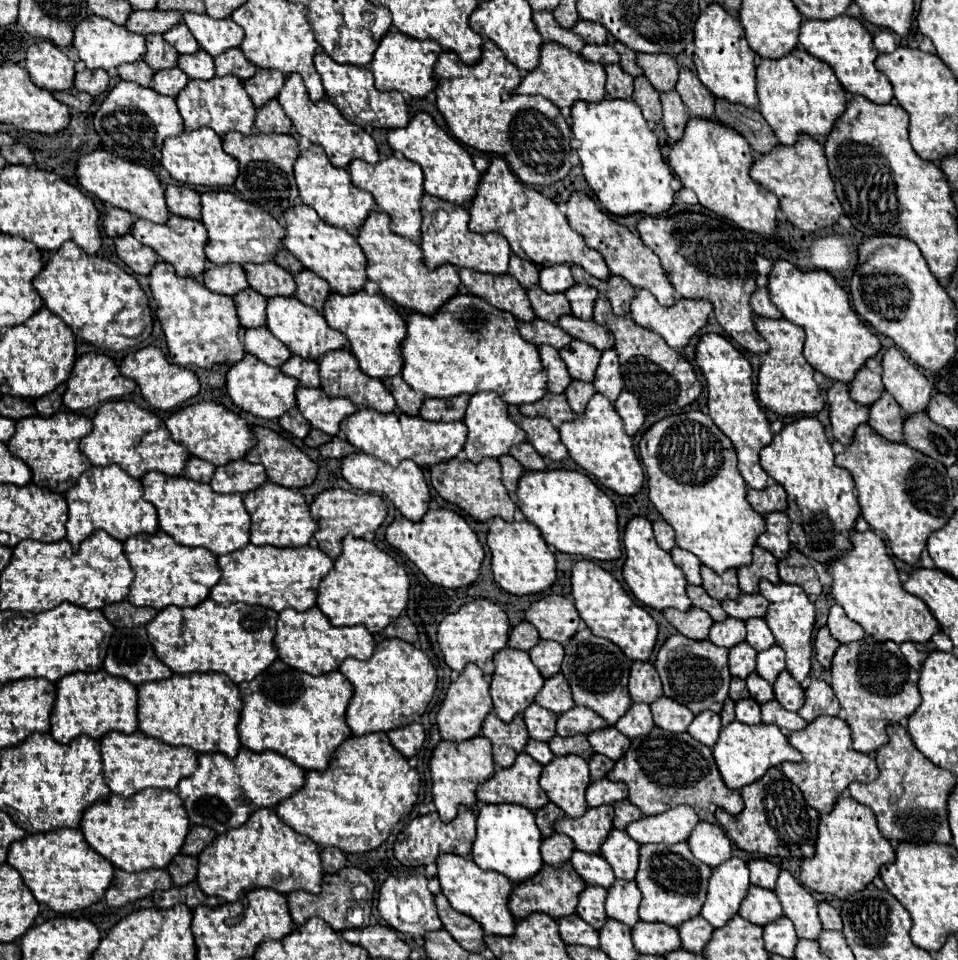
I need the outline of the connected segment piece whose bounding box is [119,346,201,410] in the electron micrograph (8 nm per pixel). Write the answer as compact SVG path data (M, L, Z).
M147 346L147 348L141 348L137 352L131 352L123 358L119 370L123 372L123 376L131 378L137 382L137 386L141 388L141 394L143 398L155 408L155 410L171 410L171 408L177 408L181 406L183 402L187 402L189 398L197 396L201 384L199 384L199 378L193 374L193 370L189 368L183 368L183 366L177 366L173 362L169 362L165 358L165 354L155 348L155 346Z

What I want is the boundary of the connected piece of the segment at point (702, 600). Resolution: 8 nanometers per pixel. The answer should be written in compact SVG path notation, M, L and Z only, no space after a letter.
M687 586L687 594L689 594L693 606L709 612L709 616L711 616L715 622L725 622L725 620L727 620L727 614L723 612L721 602L713 600L701 586Z

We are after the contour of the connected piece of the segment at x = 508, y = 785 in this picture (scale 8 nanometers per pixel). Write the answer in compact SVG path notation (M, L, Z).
M519 754L511 768L501 768L491 780L479 786L477 798L483 804L519 804L529 810L543 808L549 798L539 786L543 766L539 766L529 754Z

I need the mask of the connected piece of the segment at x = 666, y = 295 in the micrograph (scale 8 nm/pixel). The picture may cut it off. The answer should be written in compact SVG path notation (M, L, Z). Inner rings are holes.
M581 192L571 194L571 198L567 202L567 220L569 220L571 228L585 238L585 244L589 248L593 248L593 250L603 254L609 270L615 276L625 278L635 288L645 288L645 290L653 292L655 298L659 300L659 304L663 304L663 306L673 306L677 302L675 290L673 290L669 278L665 276L665 270L661 268L661 262L659 262L657 254L653 254L641 242L641 238L635 236L629 228L617 224L609 214L605 214L599 208L599 204L595 204L593 198L589 198L587 194L581 194Z

